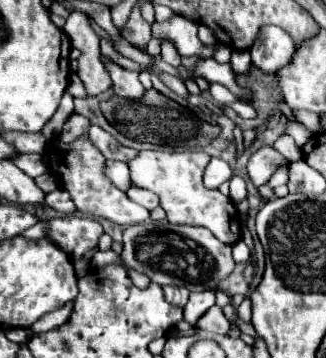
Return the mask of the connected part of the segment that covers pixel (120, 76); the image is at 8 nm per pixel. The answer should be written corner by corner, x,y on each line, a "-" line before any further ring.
107,61
103,65
105,65
105,69
107,69
107,73
109,73
111,81
113,81
113,87
111,89
113,89
113,93
117,97
135,99
135,97
141,97
141,93
145,93
143,85
137,79
137,73
125,71
125,69
121,69
119,65
115,65
111,61

